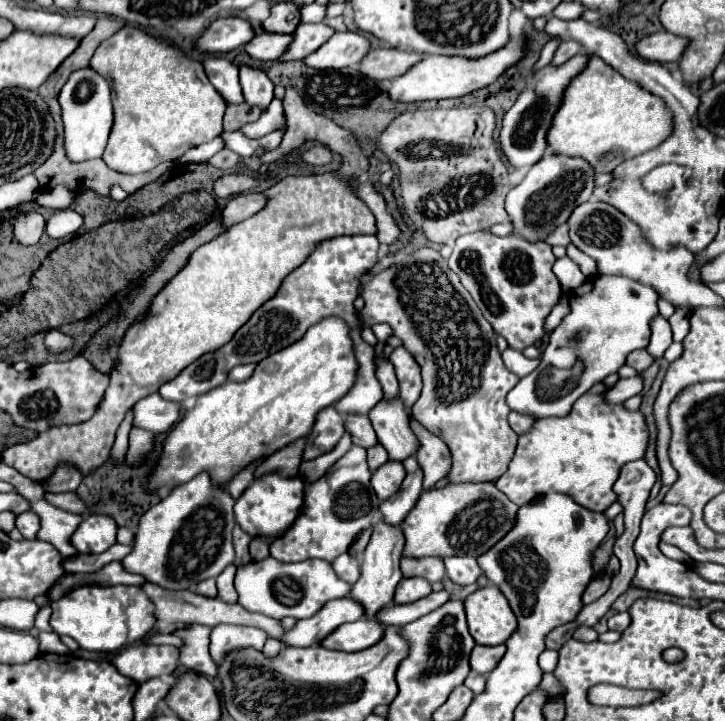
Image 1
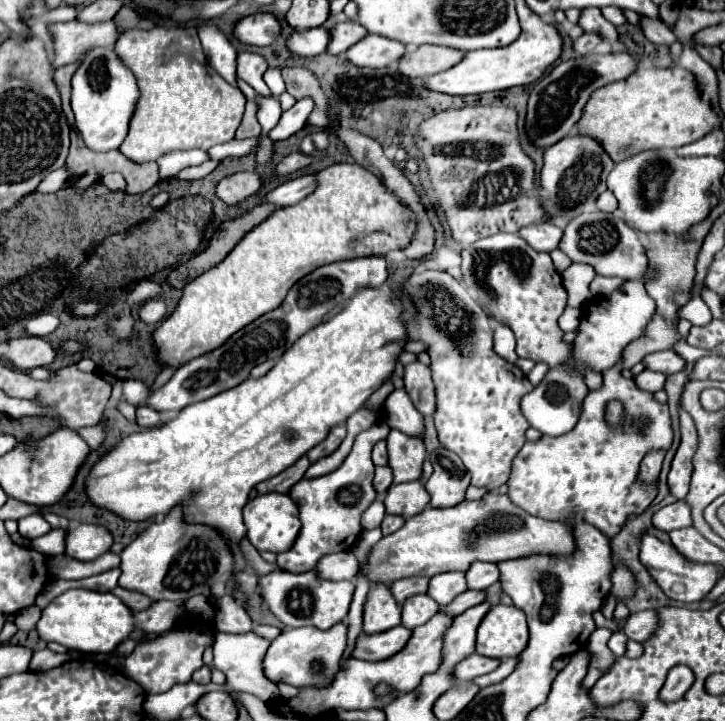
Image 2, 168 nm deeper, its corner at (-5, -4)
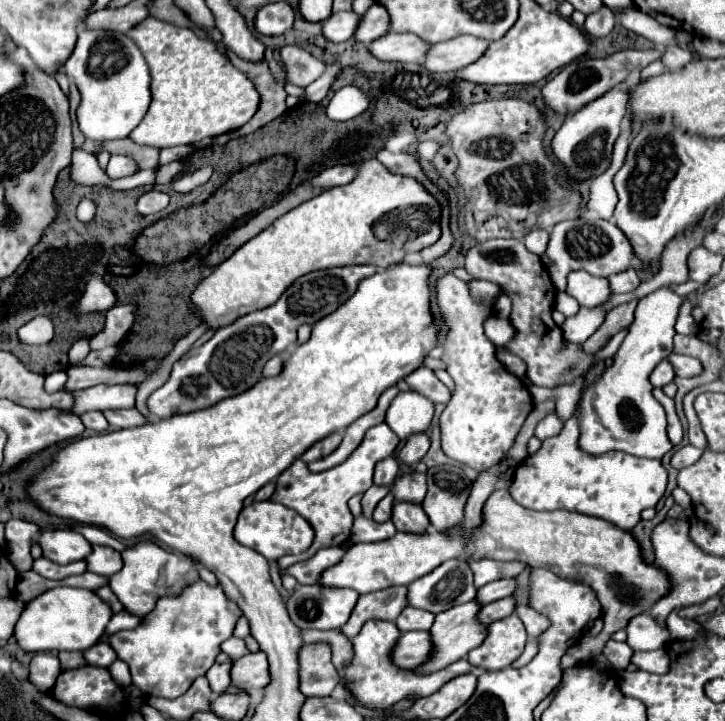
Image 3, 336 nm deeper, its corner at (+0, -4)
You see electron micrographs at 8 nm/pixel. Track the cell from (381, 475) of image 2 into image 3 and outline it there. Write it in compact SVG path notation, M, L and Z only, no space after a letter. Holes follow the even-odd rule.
M372 485L364 497L362 497L362 507L364 507L364 517L372 517L372 511L374 507L378 505L380 499L384 499L388 495L390 487L380 487L380 485Z

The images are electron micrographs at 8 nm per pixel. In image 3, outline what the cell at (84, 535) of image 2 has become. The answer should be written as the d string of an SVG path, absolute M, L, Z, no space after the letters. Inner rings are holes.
M72 529L46 531L38 537L38 543L44 551L44 557L48 557L60 565L86 559L92 553L90 541Z

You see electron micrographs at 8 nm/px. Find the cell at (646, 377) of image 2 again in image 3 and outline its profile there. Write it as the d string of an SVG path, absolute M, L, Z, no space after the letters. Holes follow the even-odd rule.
M662 361L660 365L656 365L656 369L654 369L652 375L650 375L652 387L664 387L664 385L668 385L672 379L674 379L674 369L672 369L672 365L670 365L668 361Z

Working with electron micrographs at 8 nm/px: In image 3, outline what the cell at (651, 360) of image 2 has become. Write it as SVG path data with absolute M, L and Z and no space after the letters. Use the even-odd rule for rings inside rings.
M672 353L672 355L668 355L668 361L674 367L674 371L676 371L678 377L694 377L694 375L698 375L702 371L700 361L694 359L694 357Z

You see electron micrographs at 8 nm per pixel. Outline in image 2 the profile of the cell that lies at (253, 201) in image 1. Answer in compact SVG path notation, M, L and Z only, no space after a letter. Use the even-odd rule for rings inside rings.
M303 175L303 177L291 179L291 181L279 185L277 189L273 189L267 195L267 201L275 203L279 207L289 207L289 205L295 205L301 199L305 199L309 193L313 193L315 187L317 187L317 177L315 175Z

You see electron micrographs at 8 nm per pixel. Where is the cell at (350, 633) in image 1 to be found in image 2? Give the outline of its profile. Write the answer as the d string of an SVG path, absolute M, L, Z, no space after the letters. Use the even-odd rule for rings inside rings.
M403 625L393 627L391 631L377 633L377 635L361 635L357 639L353 657L355 659L365 659L365 661L385 661L399 653L411 637L411 631L405 629Z

